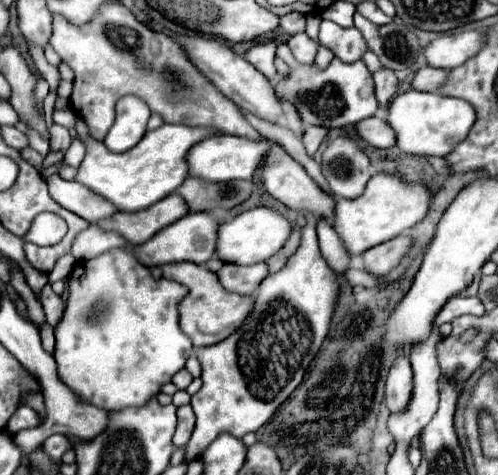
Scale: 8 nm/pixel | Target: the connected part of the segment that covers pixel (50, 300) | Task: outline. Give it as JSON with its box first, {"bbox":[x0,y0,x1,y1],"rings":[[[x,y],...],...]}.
{"bbox":[41,284,65,326],"rings":[[[47,284],[43,290],[41,290],[41,304],[45,308],[45,316],[47,316],[47,322],[51,326],[57,326],[63,318],[63,310],[65,310],[65,302],[61,296],[57,296],[51,286]]]}

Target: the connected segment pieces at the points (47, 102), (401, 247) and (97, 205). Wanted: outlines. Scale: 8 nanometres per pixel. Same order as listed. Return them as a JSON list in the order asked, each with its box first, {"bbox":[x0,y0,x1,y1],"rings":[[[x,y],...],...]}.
[{"bbox":[44,92,58,130],"rings":[[[49,92],[49,94],[44,100],[45,120],[48,130],[50,130],[50,128],[54,124],[52,119],[52,113],[54,112],[54,104],[57,97],[58,95],[56,92]]]},{"bbox":[361,236,411,276],"rings":[[[397,236],[393,240],[379,244],[379,246],[373,246],[371,250],[367,250],[361,256],[363,268],[373,276],[385,276],[387,272],[391,272],[399,264],[399,260],[409,250],[409,246],[411,246],[409,236]]]},{"bbox":[45,174,117,224],"rings":[[[55,174],[49,176],[45,182],[47,182],[49,194],[55,202],[59,202],[63,208],[71,210],[73,214],[85,218],[91,224],[101,218],[113,216],[117,212],[115,206],[111,206],[107,200],[103,202],[103,198],[99,198],[97,194],[93,194],[91,190],[87,190],[85,186],[81,186],[77,182],[63,180]]]}]

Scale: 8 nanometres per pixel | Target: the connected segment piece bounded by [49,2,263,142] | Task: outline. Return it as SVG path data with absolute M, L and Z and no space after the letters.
M107 4L99 8L99 14L83 26L67 22L61 14L53 16L53 50L75 72L71 106L87 120L91 136L103 140L115 118L115 104L123 96L139 96L147 102L151 114L159 114L167 124L207 126L221 134L233 134L259 142L263 136L247 122L239 106L231 102L223 92L215 90L193 62L187 58L183 46L171 36L149 30L145 24L121 4Z

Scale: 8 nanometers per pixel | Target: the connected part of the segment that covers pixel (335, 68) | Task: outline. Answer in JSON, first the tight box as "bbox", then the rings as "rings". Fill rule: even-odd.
{"bbox":[277,44,379,128],"rings":[[[285,44],[277,46],[277,58],[283,58],[293,70],[293,98],[283,98],[283,100],[297,106],[305,124],[325,126],[325,128],[343,128],[343,126],[353,126],[359,120],[365,120],[369,116],[375,116],[379,104],[375,98],[373,78],[361,60],[347,64],[347,62],[341,62],[339,58],[333,58],[325,70],[317,70],[313,66],[299,64]],[[323,88],[325,88],[325,94],[315,94]]]}

